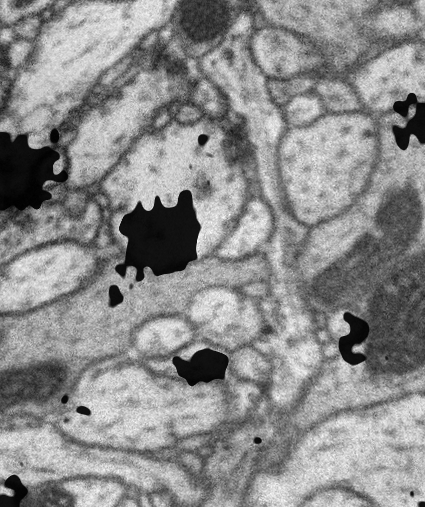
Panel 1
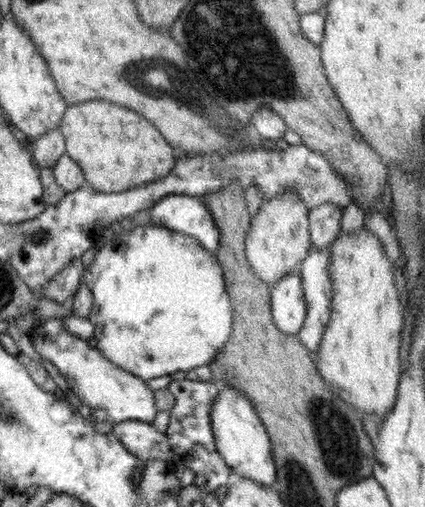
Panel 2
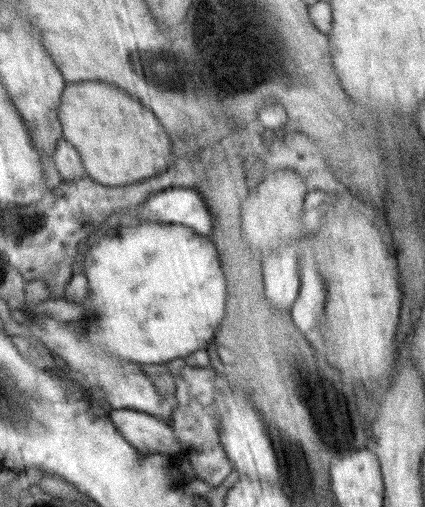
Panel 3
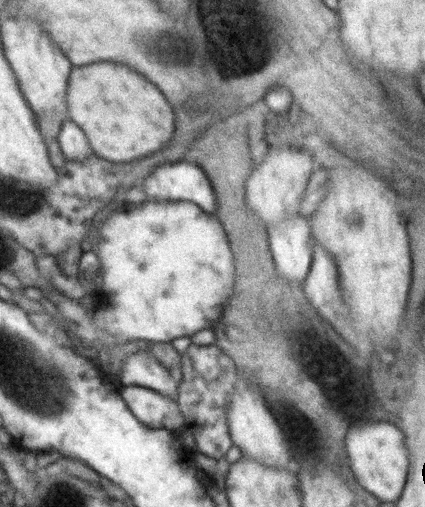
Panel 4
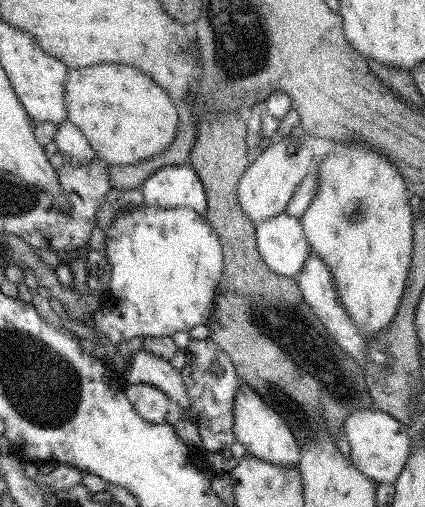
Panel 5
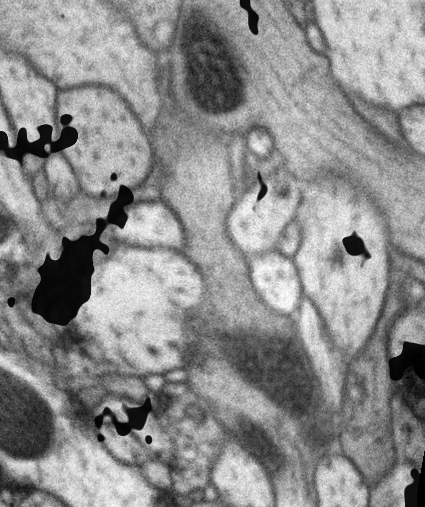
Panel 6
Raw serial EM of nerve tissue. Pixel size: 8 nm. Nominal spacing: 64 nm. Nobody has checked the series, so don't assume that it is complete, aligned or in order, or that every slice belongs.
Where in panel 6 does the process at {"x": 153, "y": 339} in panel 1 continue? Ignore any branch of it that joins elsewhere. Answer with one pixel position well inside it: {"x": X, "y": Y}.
{"x": 274, "y": 278}

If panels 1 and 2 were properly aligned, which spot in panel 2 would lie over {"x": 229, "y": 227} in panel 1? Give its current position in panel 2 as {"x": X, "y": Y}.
{"x": 187, "y": 240}

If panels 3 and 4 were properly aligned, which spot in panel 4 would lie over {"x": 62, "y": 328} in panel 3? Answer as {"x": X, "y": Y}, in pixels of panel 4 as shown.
{"x": 75, "y": 305}

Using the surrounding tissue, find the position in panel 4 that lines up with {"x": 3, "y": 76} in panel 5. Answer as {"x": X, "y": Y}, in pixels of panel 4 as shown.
{"x": 10, "y": 73}

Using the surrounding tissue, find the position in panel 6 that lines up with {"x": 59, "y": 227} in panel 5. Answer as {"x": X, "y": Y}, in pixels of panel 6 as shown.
{"x": 29, "y": 258}

